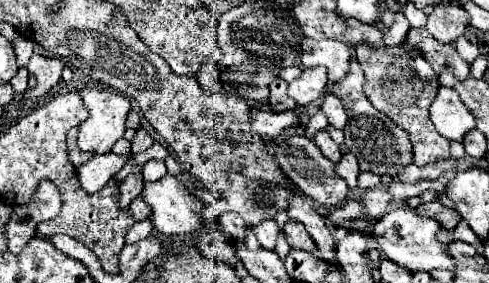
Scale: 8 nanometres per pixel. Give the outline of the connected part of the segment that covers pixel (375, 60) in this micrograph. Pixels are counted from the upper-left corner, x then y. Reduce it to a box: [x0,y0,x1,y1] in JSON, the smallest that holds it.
[356,43,450,166]

